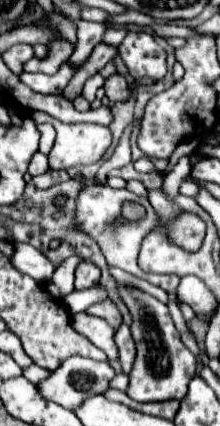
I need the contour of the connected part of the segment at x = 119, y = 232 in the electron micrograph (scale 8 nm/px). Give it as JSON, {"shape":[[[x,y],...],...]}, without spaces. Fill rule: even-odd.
{"shape":[[[89,185],[81,191],[81,195],[77,199],[77,229],[89,233],[99,243],[99,247],[101,247],[109,265],[121,267],[123,271],[127,271],[135,277],[141,277],[141,279],[149,281],[151,285],[161,287],[167,293],[175,293],[175,287],[179,285],[180,277],[177,275],[151,275],[151,273],[141,271],[141,267],[137,265],[137,255],[139,255],[141,241],[149,232],[159,227],[160,221],[159,215],[155,213],[155,209],[151,207],[147,197],[135,195],[127,189],[111,189],[109,185]],[[123,201],[137,201],[143,207],[147,207],[147,219],[139,221],[139,223],[123,223],[123,219],[117,219]]]}

